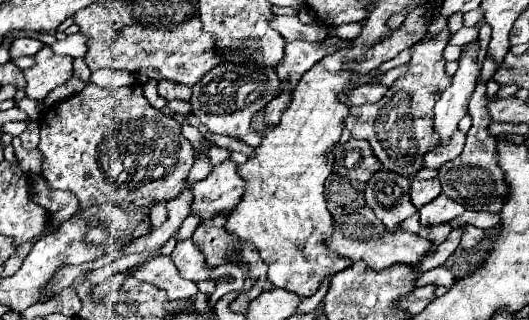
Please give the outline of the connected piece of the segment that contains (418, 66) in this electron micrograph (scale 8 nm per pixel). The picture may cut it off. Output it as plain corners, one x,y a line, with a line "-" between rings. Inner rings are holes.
449,27
431,39
419,41
411,47
411,61
405,75
401,75
385,93
385,97
373,105
351,107
345,119
345,127
355,139
365,139
374,155
385,169
403,177
411,177
423,169
423,155
433,151
441,137
433,127
433,105
447,88
451,77
445,73
443,49
451,39

